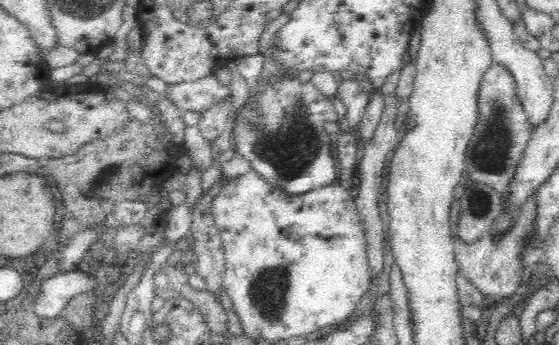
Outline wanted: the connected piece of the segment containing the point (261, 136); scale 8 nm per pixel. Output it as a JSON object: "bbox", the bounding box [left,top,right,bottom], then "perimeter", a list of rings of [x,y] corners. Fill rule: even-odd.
{"bbox":[231,73,344,195],"perimeter":[[[285,73],[275,76],[269,82],[262,82],[259,78],[258,83],[257,96],[248,97],[245,106],[232,122],[231,143],[235,152],[242,155],[264,179],[290,195],[300,195],[334,183],[339,168],[335,166],[334,158],[330,154],[329,133],[323,126],[326,120],[344,121],[342,115],[336,112],[334,97],[326,97],[316,90],[311,82],[301,83],[298,77],[287,77]]]}

